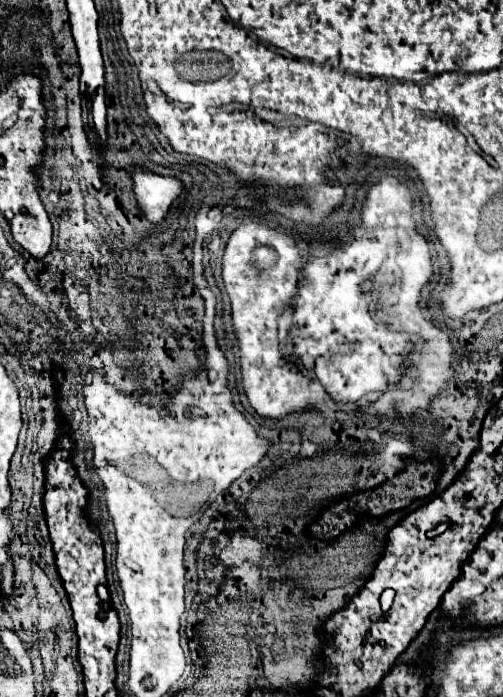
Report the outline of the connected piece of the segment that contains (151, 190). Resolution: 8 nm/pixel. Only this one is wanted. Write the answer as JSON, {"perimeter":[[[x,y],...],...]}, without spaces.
{"perimeter":[[[136,168],[132,178],[134,178],[134,194],[138,198],[140,210],[146,214],[150,222],[160,222],[166,216],[168,206],[184,188],[182,182],[178,182],[178,178],[158,176],[142,168]]]}

